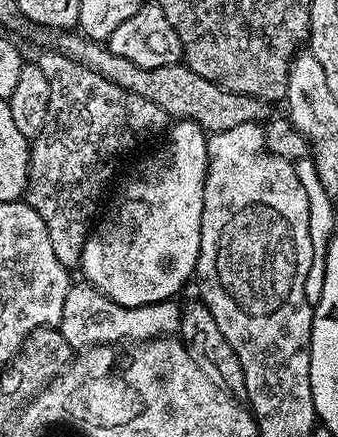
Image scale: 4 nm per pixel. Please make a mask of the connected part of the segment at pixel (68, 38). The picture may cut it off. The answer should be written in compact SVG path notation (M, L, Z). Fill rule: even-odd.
M63 33L58 36L57 49L62 55L68 55L73 61L101 73L115 85L121 85L129 93L137 93L137 97L145 97L145 101L153 101L153 105L161 105L172 120L188 119L204 131L214 133L233 129L242 123L259 123L269 115L269 105L263 99L249 97L241 93L227 91L216 83L205 81L201 73L193 73L182 62L173 65L161 65L157 69L145 69L133 65L133 61L125 61L125 57L117 57L102 42L88 39L79 33Z

